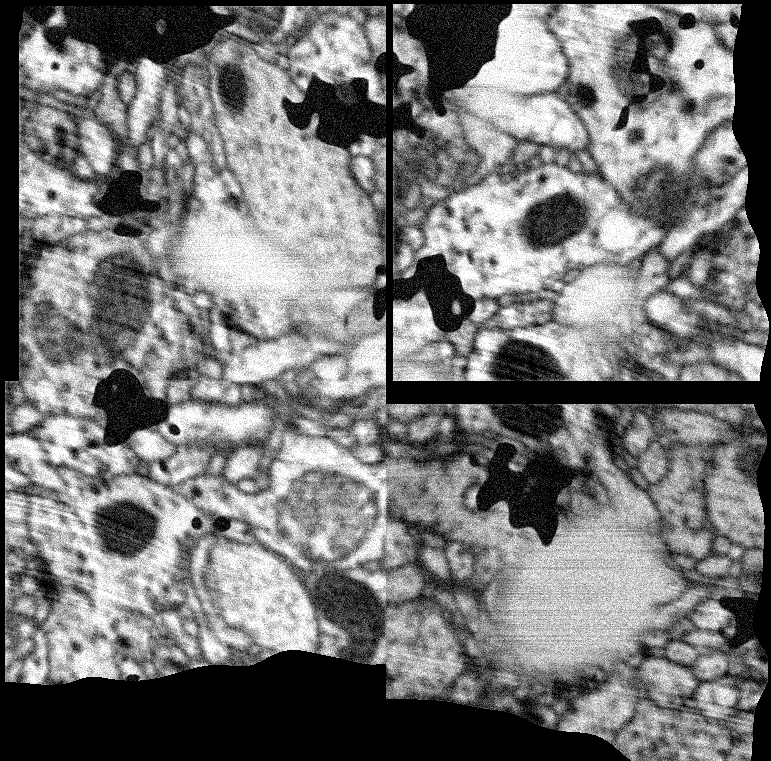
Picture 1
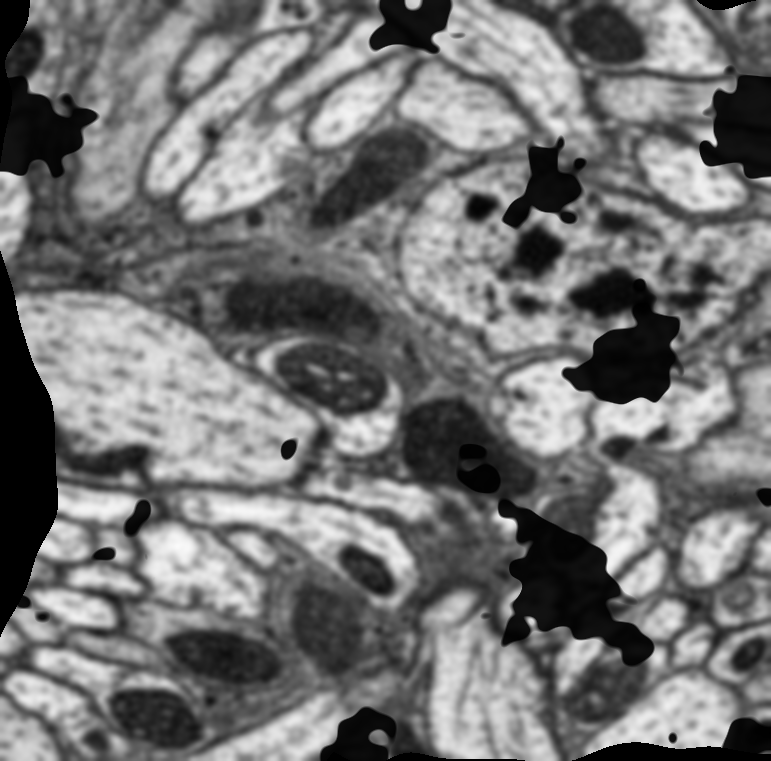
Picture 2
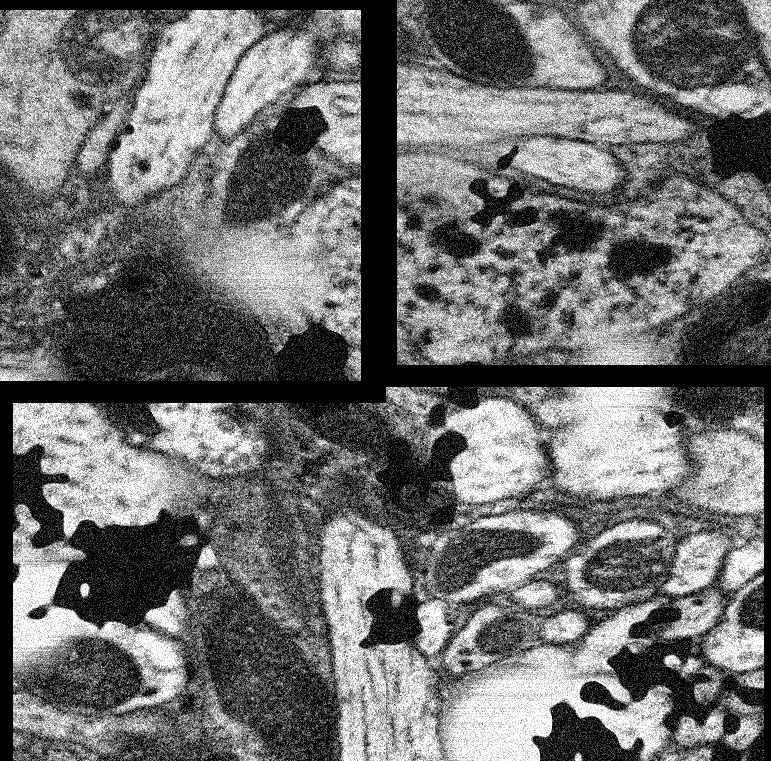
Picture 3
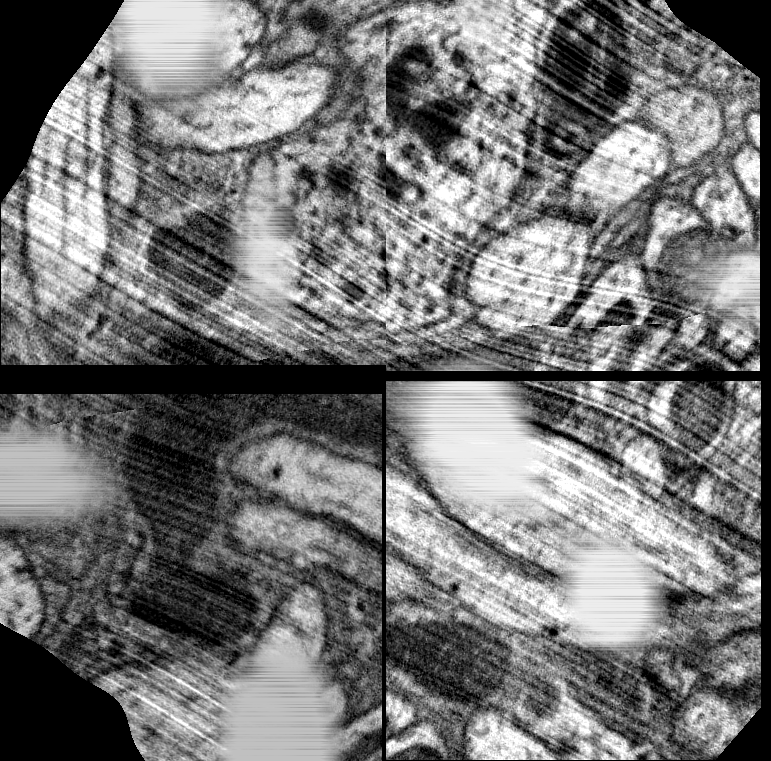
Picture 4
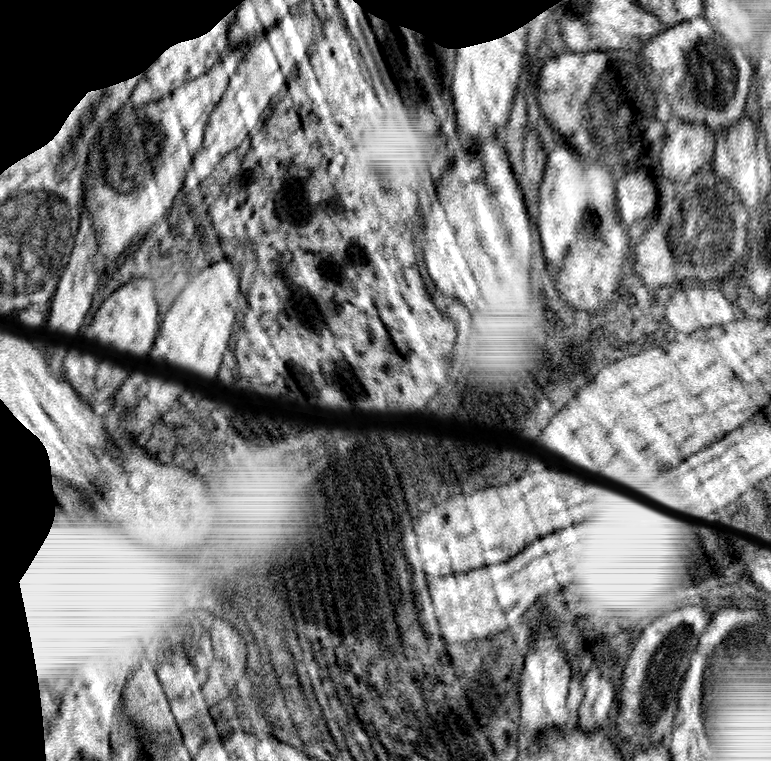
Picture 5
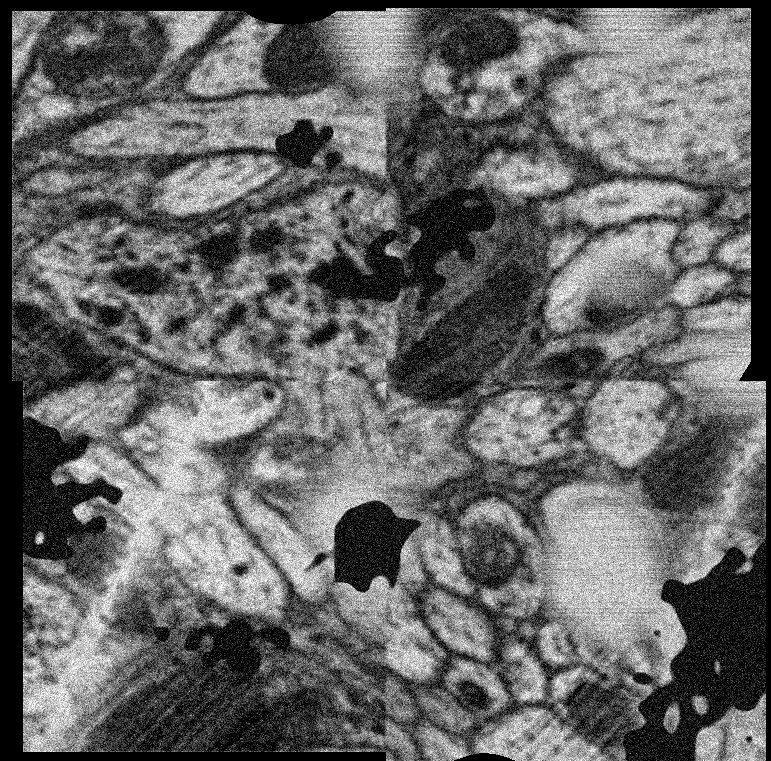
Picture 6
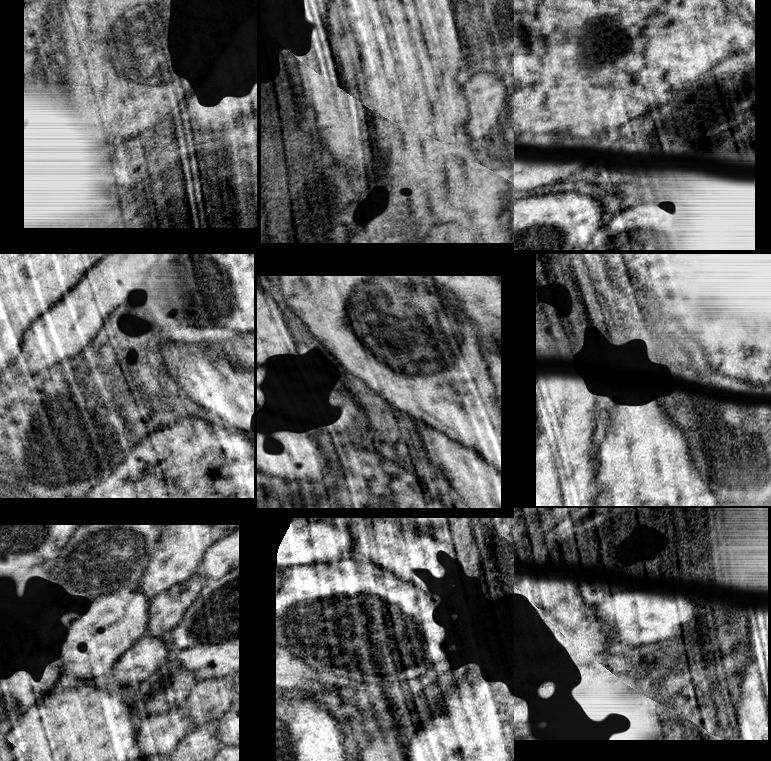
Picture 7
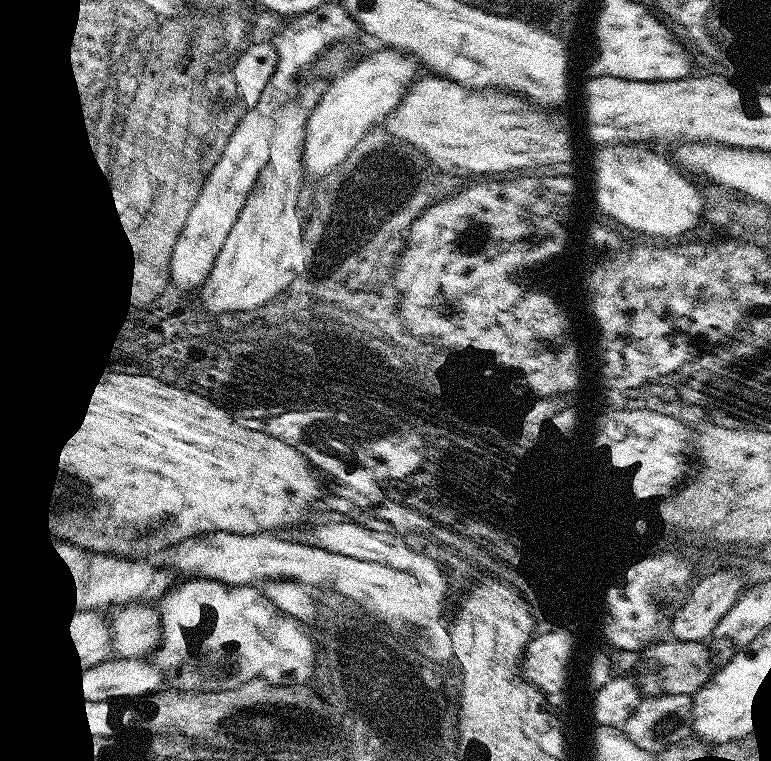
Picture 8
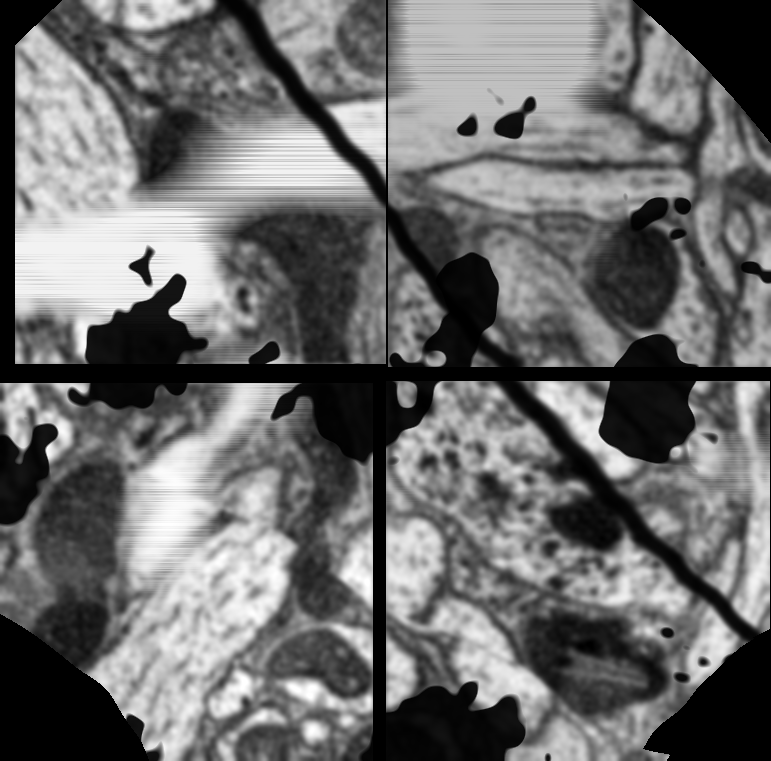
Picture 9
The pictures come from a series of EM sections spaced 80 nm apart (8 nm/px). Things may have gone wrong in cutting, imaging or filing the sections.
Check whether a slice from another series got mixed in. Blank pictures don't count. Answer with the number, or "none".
1

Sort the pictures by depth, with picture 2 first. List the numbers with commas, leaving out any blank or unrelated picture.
2, 8, 6, 3, 9, 7, 4, 5

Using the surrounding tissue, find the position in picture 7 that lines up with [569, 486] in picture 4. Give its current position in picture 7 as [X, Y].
[425, 43]

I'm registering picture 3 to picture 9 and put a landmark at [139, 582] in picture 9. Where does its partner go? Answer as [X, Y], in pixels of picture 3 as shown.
[313, 628]

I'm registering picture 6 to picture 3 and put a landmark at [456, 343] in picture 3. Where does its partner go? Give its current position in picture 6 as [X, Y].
[334, 374]

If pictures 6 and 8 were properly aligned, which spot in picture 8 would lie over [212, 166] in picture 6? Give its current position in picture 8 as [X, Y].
[631, 160]

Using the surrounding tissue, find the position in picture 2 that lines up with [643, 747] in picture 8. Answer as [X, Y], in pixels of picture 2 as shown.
[729, 677]

